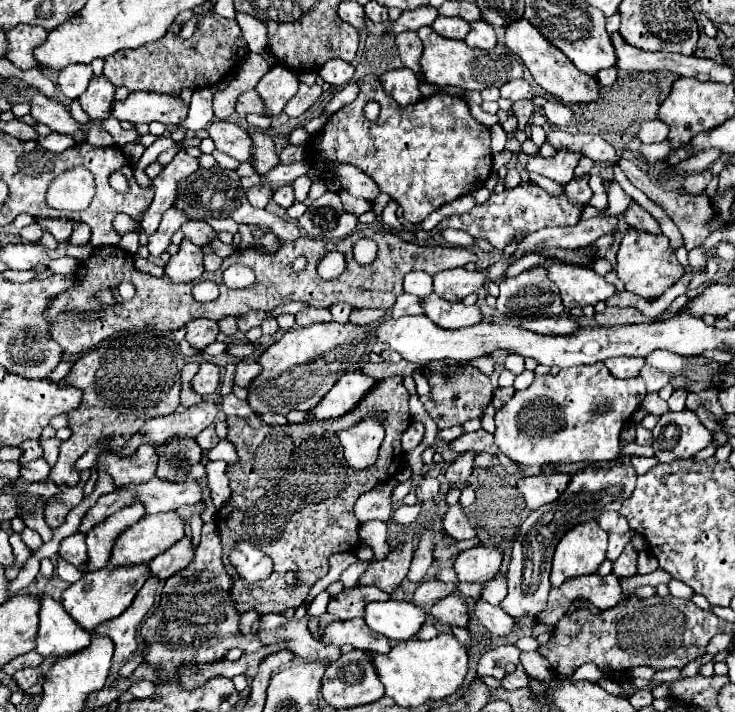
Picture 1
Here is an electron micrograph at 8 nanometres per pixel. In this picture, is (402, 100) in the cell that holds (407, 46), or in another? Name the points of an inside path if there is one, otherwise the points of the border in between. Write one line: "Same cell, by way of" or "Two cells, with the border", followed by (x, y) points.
Two cells, with the border (404, 67), (412, 69), (412, 71), (414, 71), (414, 74), (418, 78)

